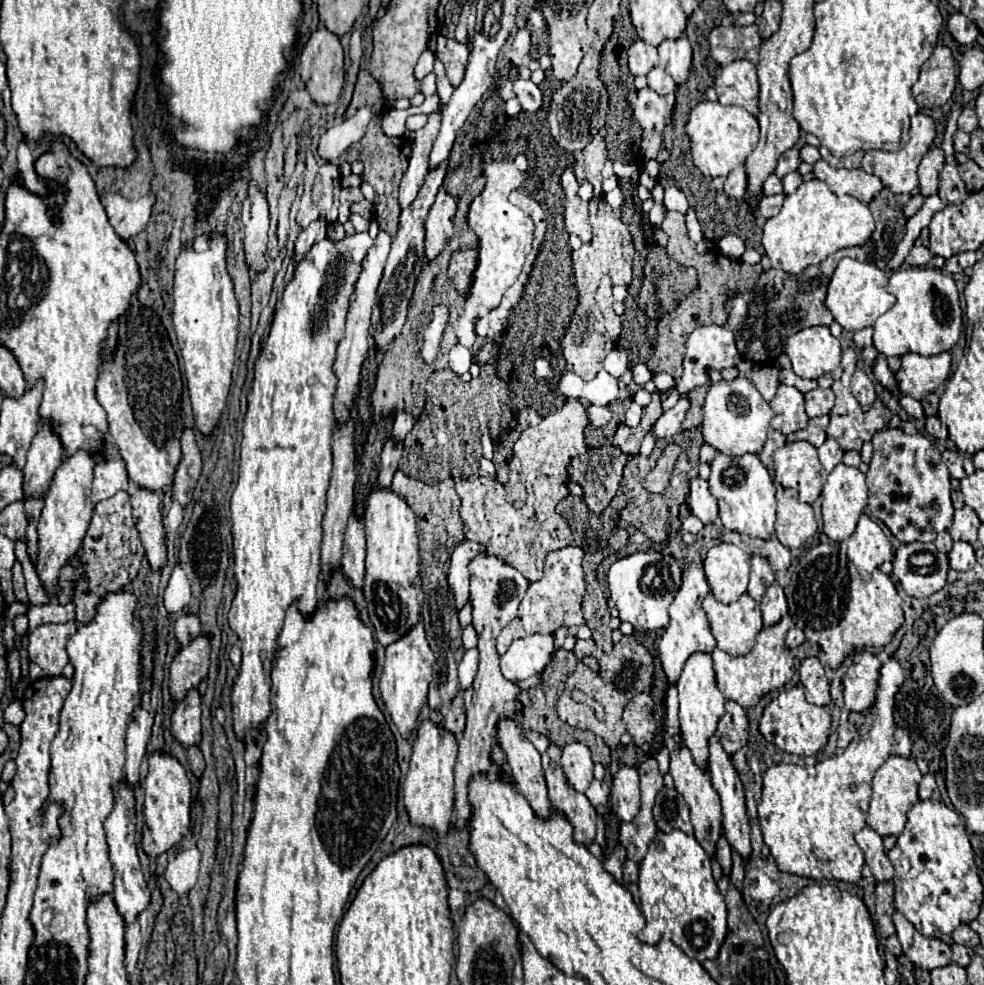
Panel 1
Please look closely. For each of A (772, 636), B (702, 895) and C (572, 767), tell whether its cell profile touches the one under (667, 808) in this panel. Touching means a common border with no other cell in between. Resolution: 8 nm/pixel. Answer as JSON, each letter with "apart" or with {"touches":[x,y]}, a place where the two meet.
{"A":"apart","B":{"touches":[676,829]},"C":"apart"}

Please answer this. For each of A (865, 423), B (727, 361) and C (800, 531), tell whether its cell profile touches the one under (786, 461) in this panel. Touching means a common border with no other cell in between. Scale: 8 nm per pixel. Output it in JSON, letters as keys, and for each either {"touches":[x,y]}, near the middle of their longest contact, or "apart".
{"A":"apart","B":"apart","C":{"touches":[782,486]}}

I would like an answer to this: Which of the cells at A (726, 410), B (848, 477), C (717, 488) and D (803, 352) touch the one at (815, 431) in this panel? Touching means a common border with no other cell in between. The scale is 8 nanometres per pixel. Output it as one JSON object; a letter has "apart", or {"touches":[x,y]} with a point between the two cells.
{"A":"apart","B":"apart","C":"apart","D":"apart"}

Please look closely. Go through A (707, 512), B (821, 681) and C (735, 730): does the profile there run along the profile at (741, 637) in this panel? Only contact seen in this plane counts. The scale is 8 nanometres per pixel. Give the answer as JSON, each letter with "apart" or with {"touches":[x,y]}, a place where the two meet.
{"A":"apart","B":"apart","C":"apart"}

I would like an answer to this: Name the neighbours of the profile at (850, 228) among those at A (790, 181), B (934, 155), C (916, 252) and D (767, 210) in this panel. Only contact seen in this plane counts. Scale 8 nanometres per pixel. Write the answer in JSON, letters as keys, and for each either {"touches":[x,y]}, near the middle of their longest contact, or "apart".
{"A":{"touches":[796,189]},"B":"apart","C":"apart","D":{"touches":[780,208]}}

